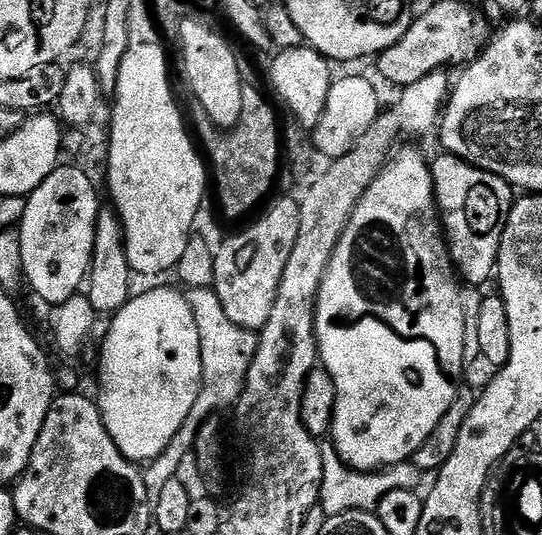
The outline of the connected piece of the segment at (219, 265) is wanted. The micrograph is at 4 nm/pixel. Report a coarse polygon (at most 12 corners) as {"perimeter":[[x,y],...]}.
{"perimeter":[[279,199],[215,254],[213,290],[259,333],[301,229]]}

